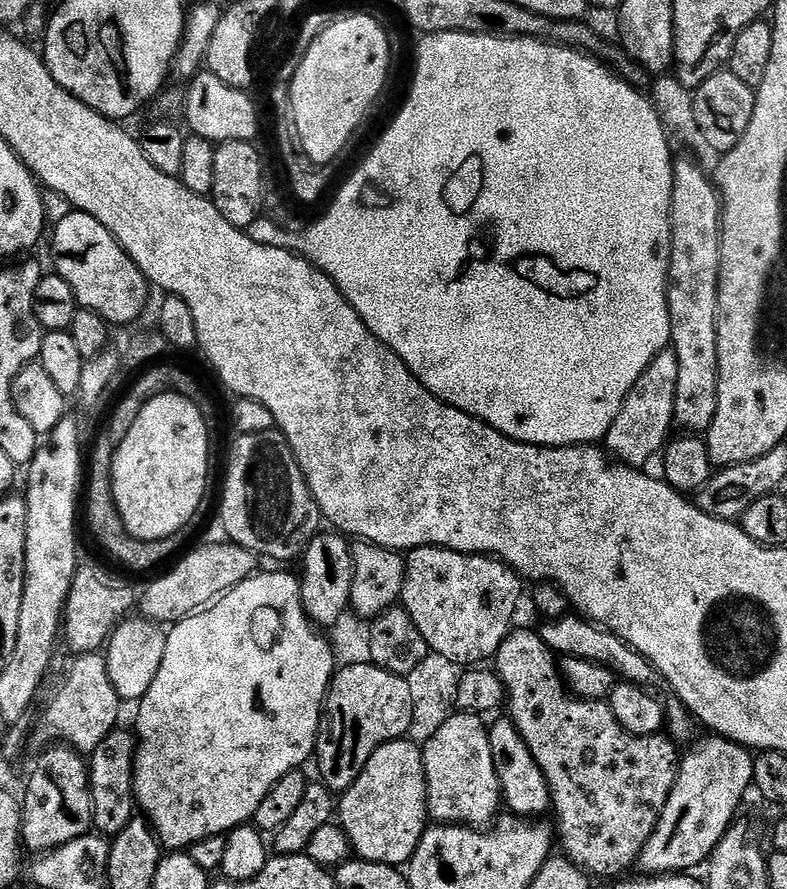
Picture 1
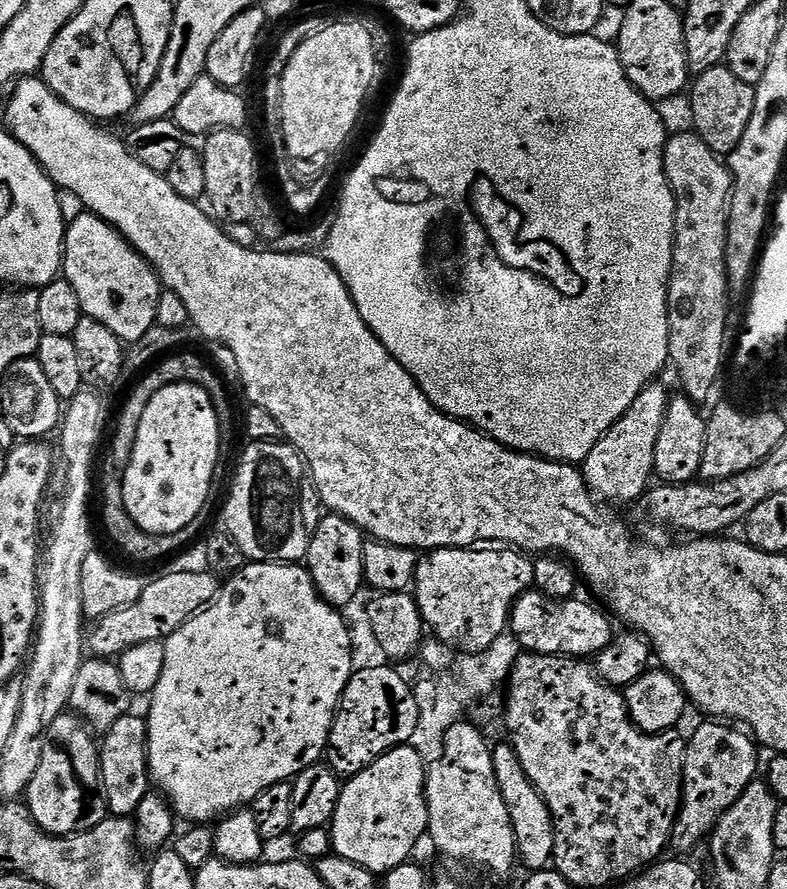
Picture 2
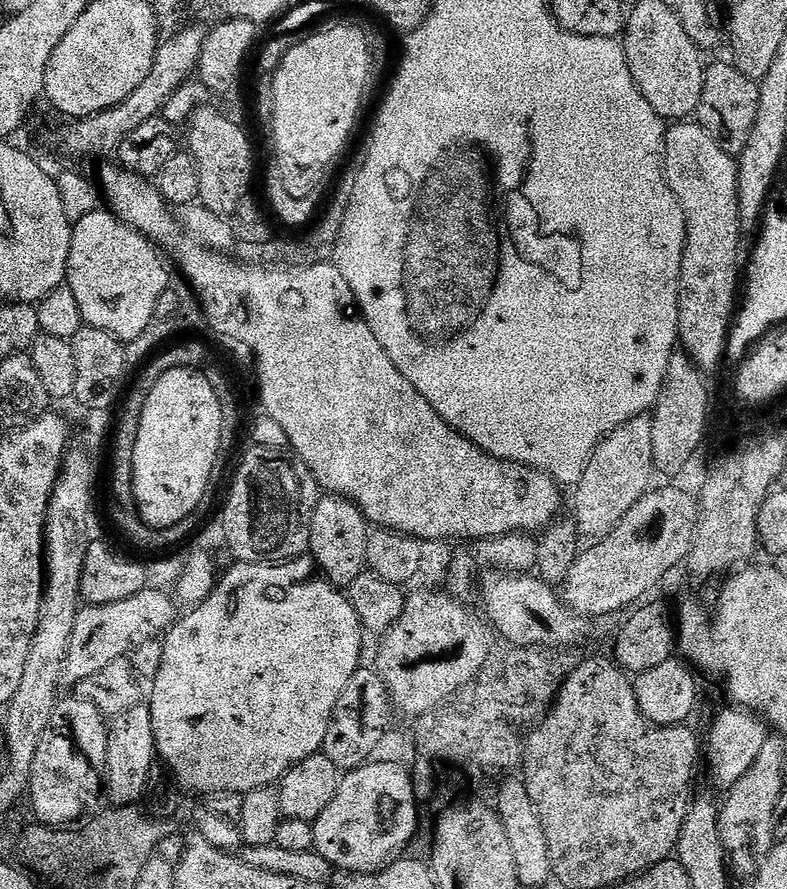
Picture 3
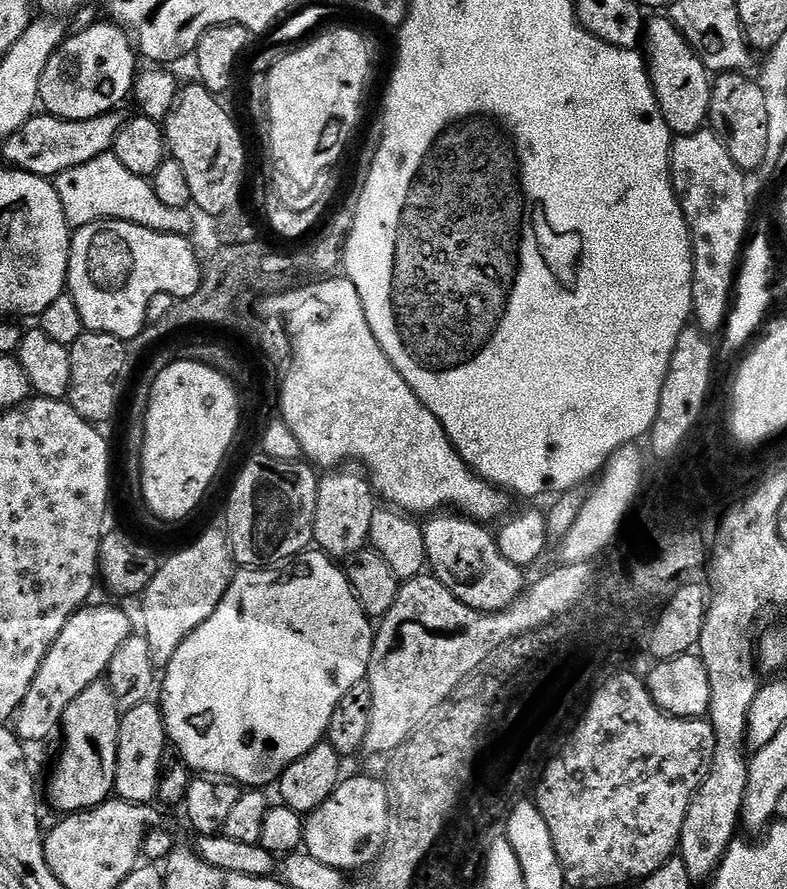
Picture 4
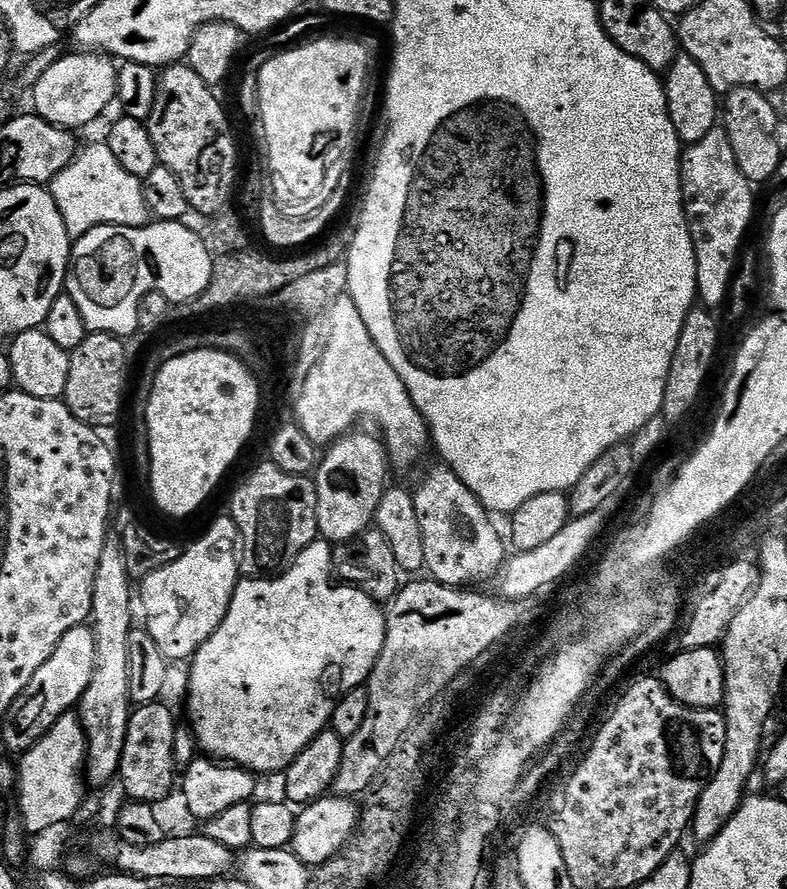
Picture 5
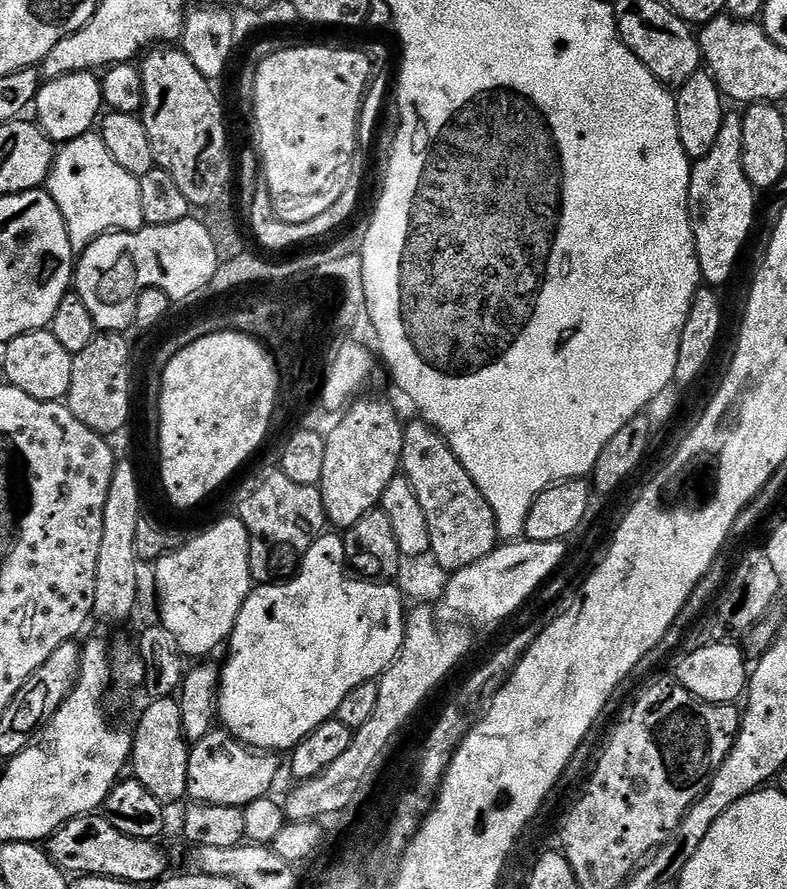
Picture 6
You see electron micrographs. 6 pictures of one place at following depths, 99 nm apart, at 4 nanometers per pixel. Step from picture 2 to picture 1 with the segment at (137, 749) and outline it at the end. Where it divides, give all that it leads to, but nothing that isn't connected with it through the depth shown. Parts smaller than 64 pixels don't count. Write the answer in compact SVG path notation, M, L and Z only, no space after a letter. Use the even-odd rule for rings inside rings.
M113 730L98 742L98 746L87 757L88 786L92 795L92 828L105 838L120 834L133 820L137 811L136 793L132 791L132 774L136 745L131 731Z

